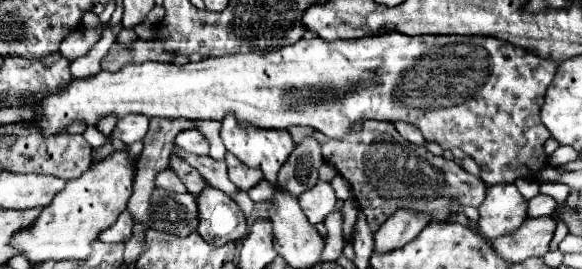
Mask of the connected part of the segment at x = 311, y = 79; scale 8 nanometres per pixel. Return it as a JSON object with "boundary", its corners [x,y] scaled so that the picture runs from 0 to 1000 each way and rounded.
{"boundary":[[[672,112],[613,149],[514,149],[473,193],[397,201],[321,230],[314,245],[280,230],[215,238],[201,268],[174,260],[149,290],[125,290],[108,327],[70,372],[43,357],[33,394],[57,401],[60,439],[50,454],[74,513],[112,491],[125,454],[163,468],[180,431],[215,439],[218,424],[380,454],[397,416],[411,461],[438,476],[531,468],[579,520],[593,513],[607,461],[627,446],[689,446],[713,461],[730,520],[751,528],[761,558],[792,550],[826,617],[826,662],[847,691],[875,684],[940,610],[933,528],[943,513],[943,491],[926,446],[926,401],[954,260],[957,230],[844,134],[699,134]]]}

